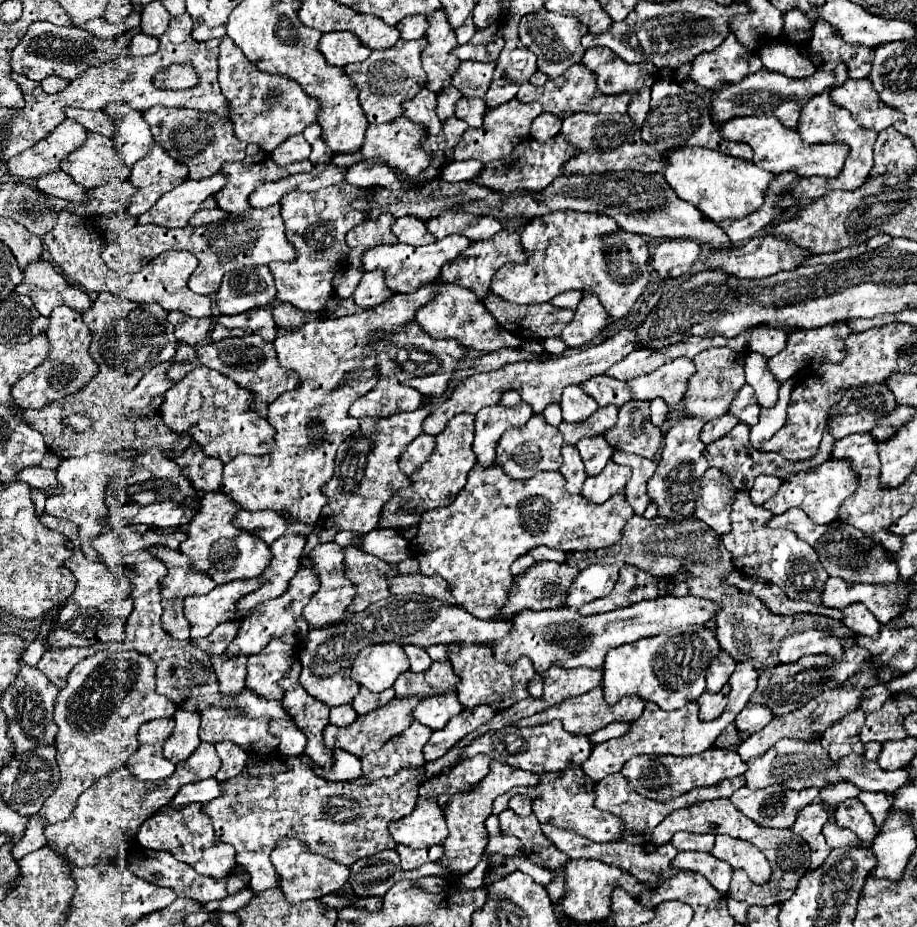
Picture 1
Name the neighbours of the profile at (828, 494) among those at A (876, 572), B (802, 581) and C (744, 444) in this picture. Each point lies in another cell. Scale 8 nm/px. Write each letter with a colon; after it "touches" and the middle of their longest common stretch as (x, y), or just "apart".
A: touches (805, 513)
B: touches (768, 509)
C: touches (806, 469)

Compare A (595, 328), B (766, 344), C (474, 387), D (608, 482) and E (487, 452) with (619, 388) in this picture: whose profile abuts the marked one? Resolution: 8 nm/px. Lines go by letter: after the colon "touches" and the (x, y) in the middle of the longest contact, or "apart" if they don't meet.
A: apart
B: apart
C: touches (592, 377)
D: apart
E: apart

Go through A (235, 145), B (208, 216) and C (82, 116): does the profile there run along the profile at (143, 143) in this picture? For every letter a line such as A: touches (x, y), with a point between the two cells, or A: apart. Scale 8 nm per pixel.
A: touches (149, 126)
B: apart
C: touches (113, 122)

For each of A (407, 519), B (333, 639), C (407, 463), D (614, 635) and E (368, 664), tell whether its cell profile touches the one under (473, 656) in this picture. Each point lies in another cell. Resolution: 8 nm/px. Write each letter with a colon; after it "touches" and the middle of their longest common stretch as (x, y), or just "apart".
A: apart
B: touches (471, 643)
C: apart
D: touches (512, 661)
E: apart

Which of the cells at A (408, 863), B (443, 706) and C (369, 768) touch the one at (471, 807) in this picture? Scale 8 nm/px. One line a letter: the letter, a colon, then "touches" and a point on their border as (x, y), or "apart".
A: touches (442, 853)
B: apart
C: apart

